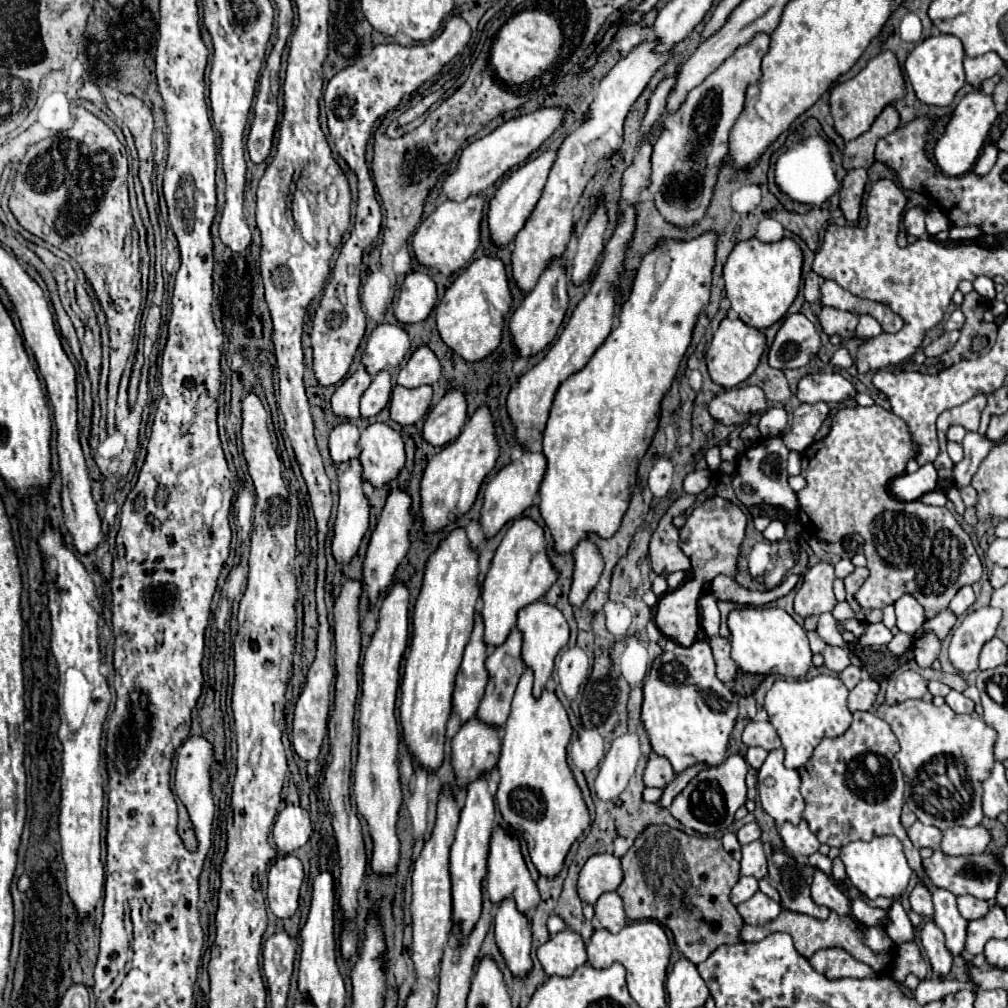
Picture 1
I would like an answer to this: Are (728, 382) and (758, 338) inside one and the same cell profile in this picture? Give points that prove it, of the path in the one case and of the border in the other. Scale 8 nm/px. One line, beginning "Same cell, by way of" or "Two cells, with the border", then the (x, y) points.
Same cell, by way of (751, 356)

